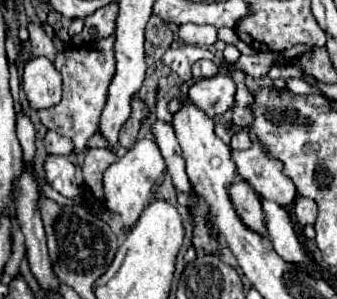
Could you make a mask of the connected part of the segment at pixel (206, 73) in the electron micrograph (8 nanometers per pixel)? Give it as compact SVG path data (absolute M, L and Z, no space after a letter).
M202 59L202 61L196 61L192 65L192 75L194 79L204 79L204 77L214 77L218 73L218 65L214 65L212 61L208 59Z

